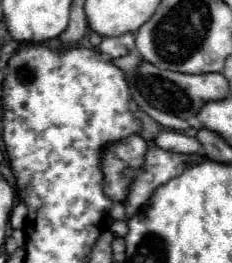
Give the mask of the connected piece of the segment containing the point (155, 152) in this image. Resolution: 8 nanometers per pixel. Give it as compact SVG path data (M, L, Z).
M159 146L147 148L145 160L143 160L143 166L141 166L141 168L125 168L125 170L123 170L123 176L129 180L127 196L125 196L125 202L123 202L123 206L125 206L125 218L113 222L113 226L111 226L109 230L111 230L115 236L125 236L125 234L129 232L127 222L129 222L133 216L137 216L137 214L141 212L141 208L149 202L149 198L151 198L151 194L155 192L155 188L163 186L163 184L169 182L171 178L179 176L187 166L197 164L197 162L201 162L201 160L203 160L203 158L201 158L199 154L181 154L181 152L173 152L173 150L163 150L163 148L159 148Z

